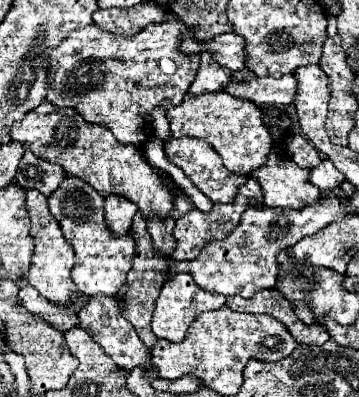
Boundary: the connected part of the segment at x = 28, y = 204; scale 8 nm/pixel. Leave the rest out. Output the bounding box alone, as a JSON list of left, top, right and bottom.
[25,189,78,308]

